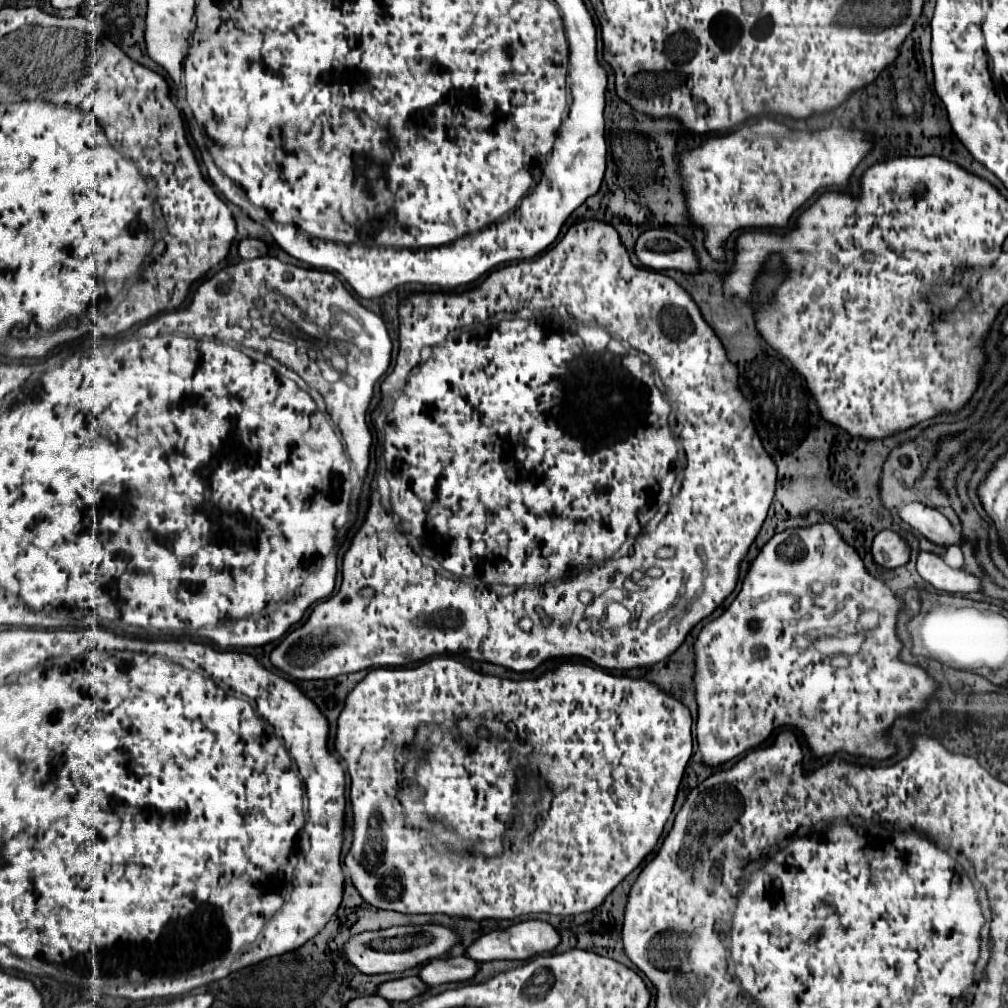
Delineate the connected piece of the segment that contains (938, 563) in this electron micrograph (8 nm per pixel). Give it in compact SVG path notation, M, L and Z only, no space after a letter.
M919 551L919 555L917 555L917 573L939 591L947 591L947 593L979 591L979 579L977 577L965 573L963 569L951 569L935 553Z

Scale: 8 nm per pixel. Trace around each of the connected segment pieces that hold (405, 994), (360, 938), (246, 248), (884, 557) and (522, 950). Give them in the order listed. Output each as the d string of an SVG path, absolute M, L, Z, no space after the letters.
M401 977L401 979L393 979L377 985L373 995L379 995L389 1003L397 1003L397 1001L409 1001L419 993L423 993L425 989L427 985L419 977Z
M405 925L405 927L389 927L379 931L357 933L349 937L349 941L345 941L341 953L347 963L357 967L357 971L365 975L399 973L443 955L445 951L451 949L451 945L455 945L455 941L457 935L453 935L453 931L443 925Z
M241 239L239 241L239 255L243 259L257 259L267 253L267 245L261 239Z
M881 531L873 539L871 555L877 565L881 565L885 569L895 569L909 561L909 547L897 533Z
M529 919L529 921L521 921L521 923L515 923L507 929L499 929L499 931L491 931L487 935L481 935L477 941L473 941L467 951L465 951L465 957L477 961L477 963L483 963L483 961L493 961L493 959L531 959L539 953L545 953L545 951L551 951L553 947L557 947L559 943L559 933L555 931L553 925L545 923L545 921L535 921L535 919Z

